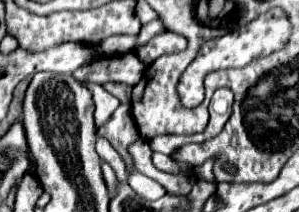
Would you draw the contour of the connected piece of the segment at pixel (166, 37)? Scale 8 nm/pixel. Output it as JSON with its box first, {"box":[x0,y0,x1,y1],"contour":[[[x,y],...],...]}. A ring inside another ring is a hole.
{"box":[138,33,188,63],"contour":[[[162,33],[158,37],[154,37],[146,47],[138,49],[138,59],[142,63],[148,63],[152,59],[158,59],[158,55],[162,53],[176,53],[176,51],[184,51],[188,47],[188,39],[184,35],[178,33]]]}

